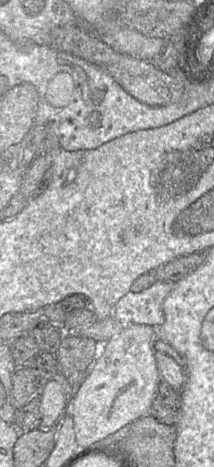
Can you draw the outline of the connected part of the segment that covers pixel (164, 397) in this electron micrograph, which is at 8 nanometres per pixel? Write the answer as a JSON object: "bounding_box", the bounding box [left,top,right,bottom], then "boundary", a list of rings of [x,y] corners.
{"bounding_box":[147,380,181,426],"boundary":[[[161,380],[147,415],[151,415],[162,424],[176,426],[181,415],[181,407],[181,392]]]}

